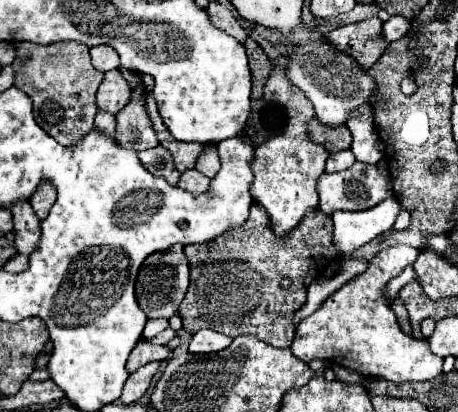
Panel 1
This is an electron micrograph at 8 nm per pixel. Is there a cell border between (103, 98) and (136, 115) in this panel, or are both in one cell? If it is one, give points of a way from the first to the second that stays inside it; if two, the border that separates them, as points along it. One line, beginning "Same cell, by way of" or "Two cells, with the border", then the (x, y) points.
Two cells, with the border (116, 117), (130, 101), (130, 96), (132, 95), (129, 82), (122, 76), (120, 69)

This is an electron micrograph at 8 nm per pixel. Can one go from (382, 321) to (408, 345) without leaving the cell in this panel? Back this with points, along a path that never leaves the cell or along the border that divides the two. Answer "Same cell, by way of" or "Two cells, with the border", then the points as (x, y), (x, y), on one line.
Same cell, by way of (393, 334)

